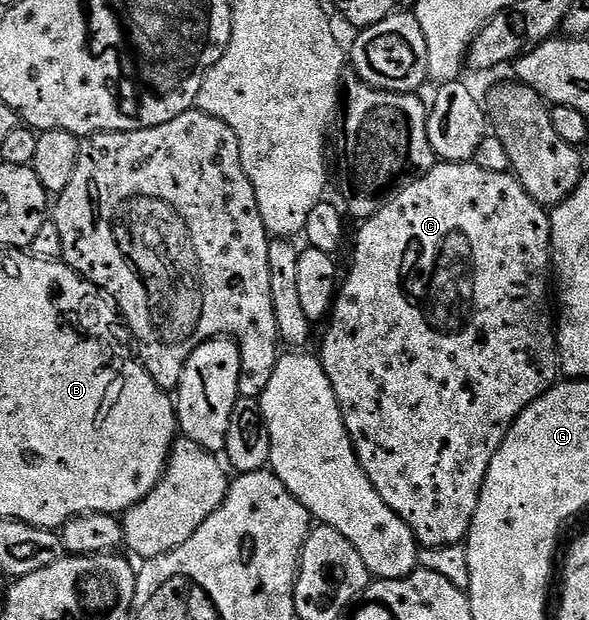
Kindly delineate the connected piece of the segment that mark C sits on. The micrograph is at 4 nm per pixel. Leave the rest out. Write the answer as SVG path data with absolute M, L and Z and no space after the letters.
M439 162L425 176L419 176L416 180L412 180L410 184L404 185L398 191L392 200L388 200L380 210L369 217L360 225L361 228L357 232L357 249L353 252L353 265L349 268L349 277L344 277L343 283L340 285L337 298L333 301L333 310L328 317L327 325L329 329L325 332L325 341L321 344L321 352L319 351L319 359L323 370L327 374L327 378L331 378L331 386L335 390L335 398L341 407L343 414L343 422L349 431L349 437L353 443L353 449L357 451L359 462L363 466L363 470L367 474L367 478L371 478L371 486L375 486L375 490L379 494L379 498L383 498L383 502L387 502L387 506L391 506L391 510L395 510L395 514L399 514L399 518L403 518L403 522L407 522L407 526L411 526L413 537L416 538L421 548L442 548L443 546L451 546L452 544L460 544L469 535L469 527L475 518L475 510L479 506L479 494L483 482L489 475L489 467L491 466L491 458L495 458L495 450L499 450L499 446L503 442L503 438L509 432L509 426L514 418L523 410L527 410L527 406L531 406L531 402L538 400L549 388L559 380L559 357L557 355L557 333L555 331L554 313L549 313L549 304L551 308L551 249L549 246L549 212L546 211L539 201L527 192L517 177L509 172L492 172L491 170L483 170L478 164L466 162L463 164L451 164L448 162Z

